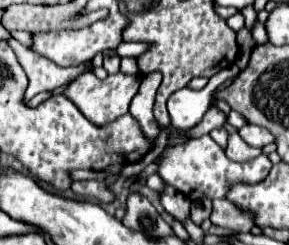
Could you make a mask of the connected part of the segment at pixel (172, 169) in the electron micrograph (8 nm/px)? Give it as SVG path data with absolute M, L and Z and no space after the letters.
M202 135L198 139L190 139L184 145L166 149L162 155L158 173L168 185L172 185L180 193L184 193L194 203L194 201L202 201L206 197L208 199L226 199L232 185L258 183L270 173L270 167L272 167L272 161L264 153L246 163L234 163L226 157L224 149L216 141L212 141L208 135Z

